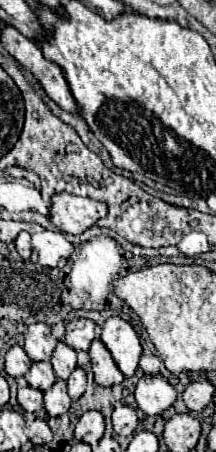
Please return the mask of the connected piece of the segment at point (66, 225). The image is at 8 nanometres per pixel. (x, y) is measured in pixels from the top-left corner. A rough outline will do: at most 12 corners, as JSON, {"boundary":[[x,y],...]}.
{"boundary":[[64,191],[50,201],[50,221],[70,235],[84,233],[108,205]]}

